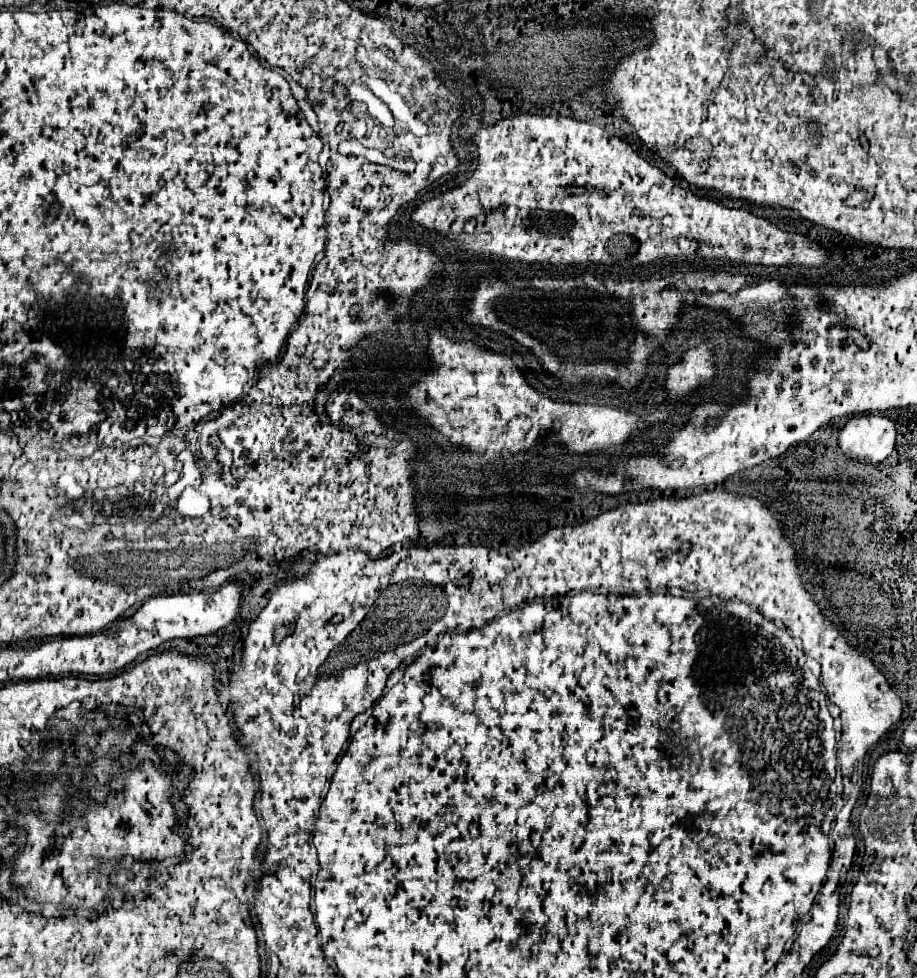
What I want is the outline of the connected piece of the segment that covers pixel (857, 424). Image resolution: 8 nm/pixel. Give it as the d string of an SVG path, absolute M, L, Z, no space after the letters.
M884 414L850 418L840 430L838 444L848 458L856 462L878 464L896 448L896 424Z

